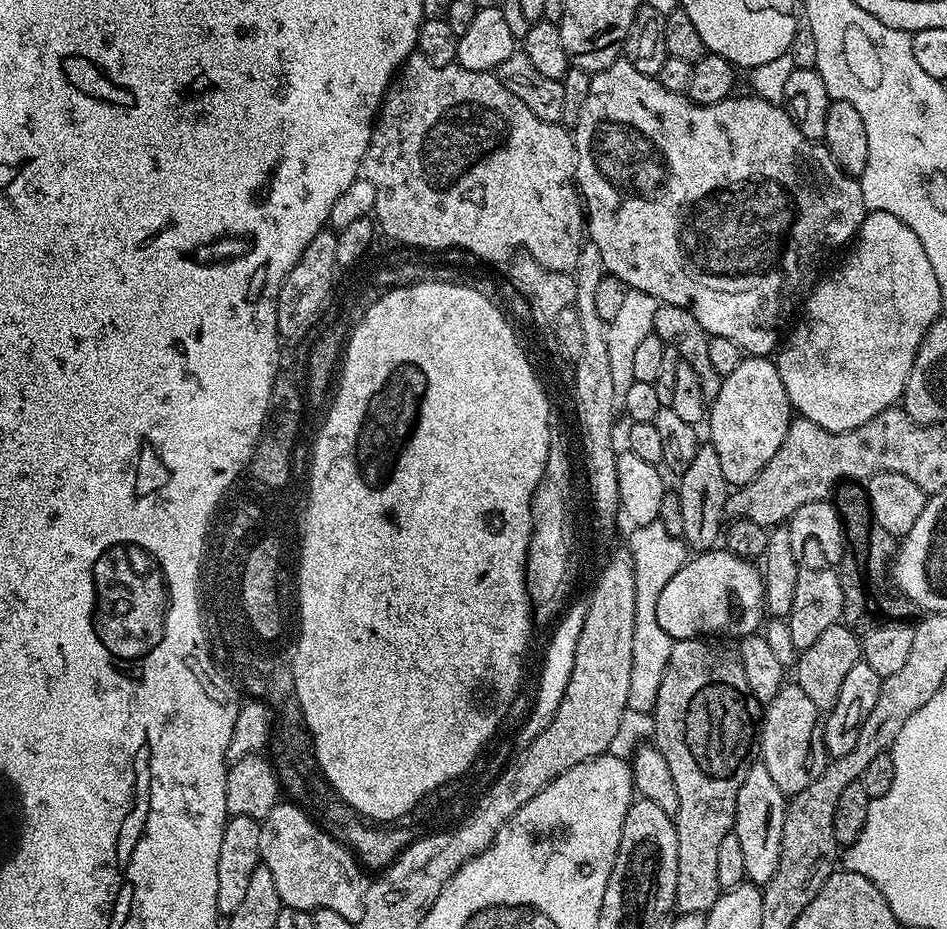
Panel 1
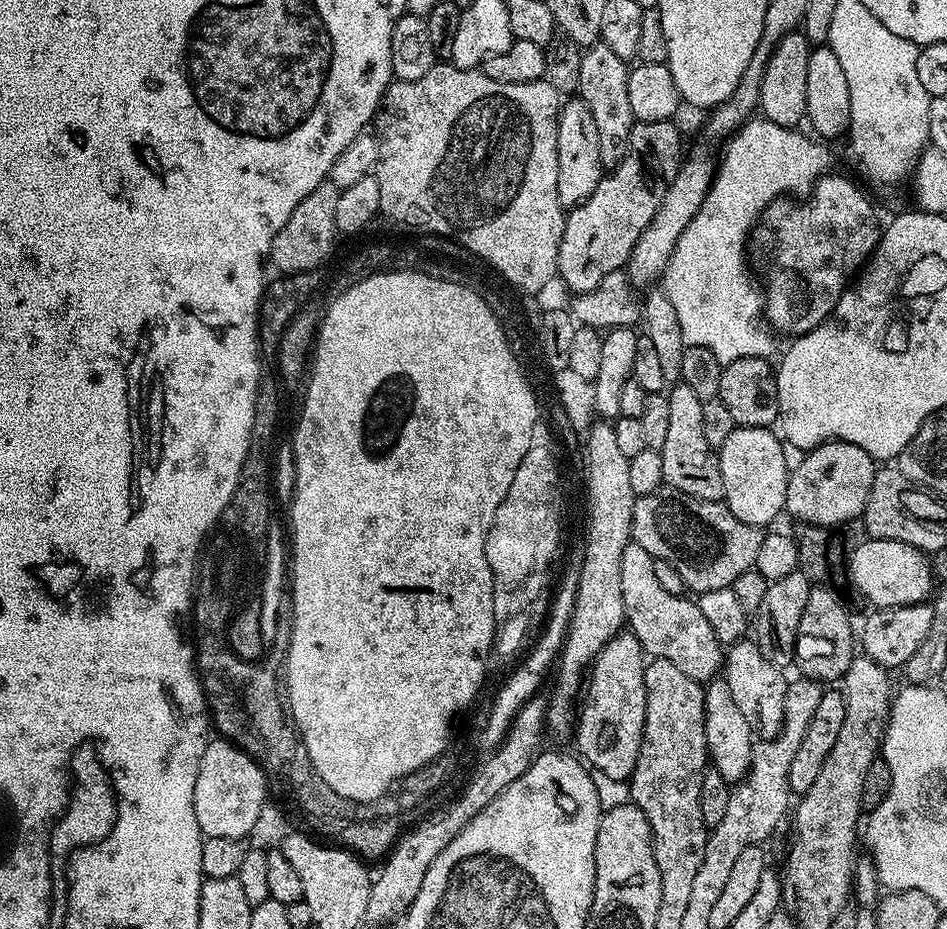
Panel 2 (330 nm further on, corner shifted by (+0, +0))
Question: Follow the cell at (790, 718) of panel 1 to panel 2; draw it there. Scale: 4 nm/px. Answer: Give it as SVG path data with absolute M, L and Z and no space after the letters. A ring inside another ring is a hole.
M745 638L736 644L727 645L722 668L722 678L730 686L730 694L738 710L750 722L753 733L760 740L770 740L776 735L780 723L784 720L784 707L789 681L784 680L785 673L772 664L762 654L756 645L755 639Z

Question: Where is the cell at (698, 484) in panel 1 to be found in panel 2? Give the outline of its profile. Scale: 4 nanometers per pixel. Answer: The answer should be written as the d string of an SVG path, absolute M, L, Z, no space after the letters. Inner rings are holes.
M676 382L667 389L670 406L670 427L666 433L666 442L659 449L662 458L663 483L682 494L690 494L699 500L724 499L722 470L717 449L706 442L702 428L702 403L694 394L693 387L683 382Z

